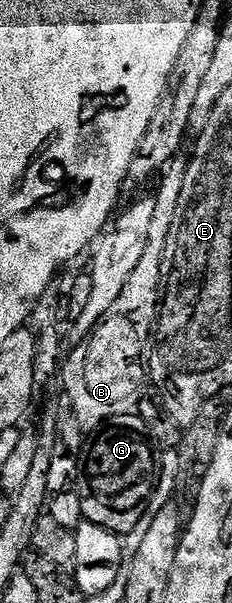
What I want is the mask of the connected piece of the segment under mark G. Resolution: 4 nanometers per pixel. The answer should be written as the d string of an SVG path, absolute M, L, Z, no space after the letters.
M139 414L107 419L87 436L82 456L80 496L87 522L102 525L115 535L126 536L148 514L148 506L162 482L162 463L156 460L158 444Z

